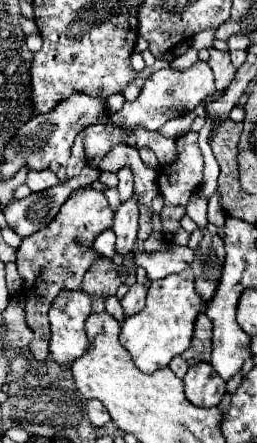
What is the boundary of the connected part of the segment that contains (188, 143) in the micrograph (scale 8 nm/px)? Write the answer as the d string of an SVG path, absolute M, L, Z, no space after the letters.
M189 131L185 135L181 135L177 139L177 149L179 149L179 157L173 165L165 165L159 169L159 191L165 199L165 207L161 211L161 223L163 223L163 229L165 233L175 233L179 229L179 221L181 217L185 215L185 205L191 197L191 193L201 185L203 181L203 157L201 157L201 149L199 149L199 143L197 143L197 133Z

